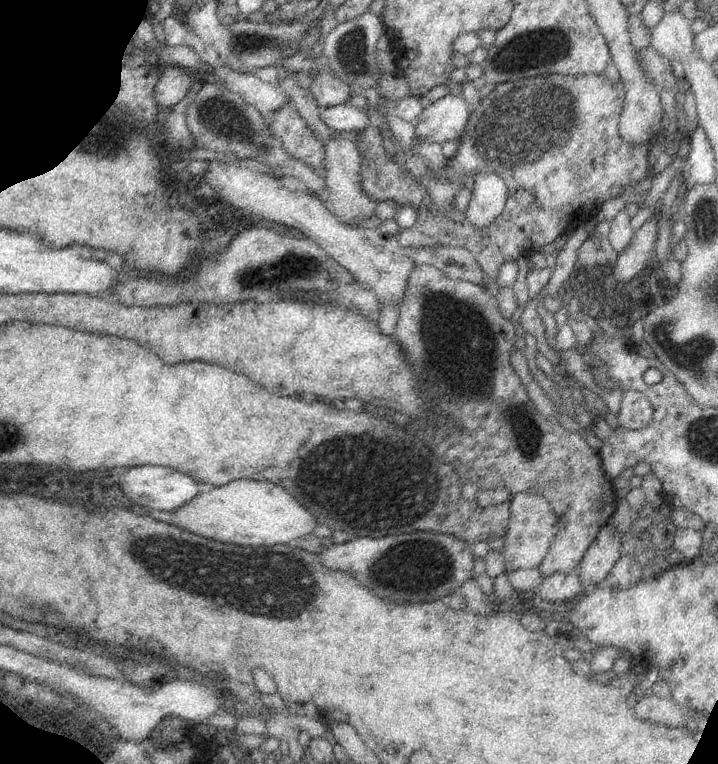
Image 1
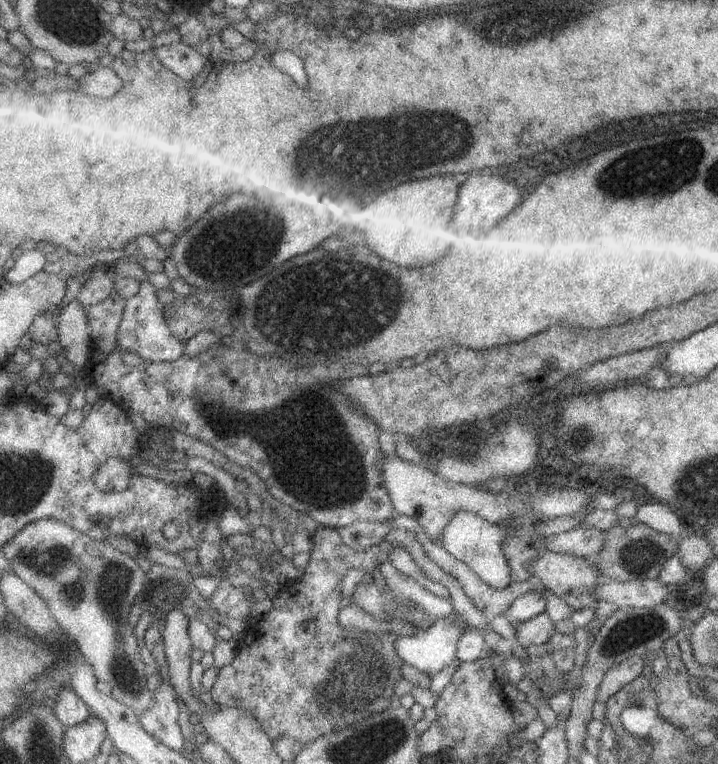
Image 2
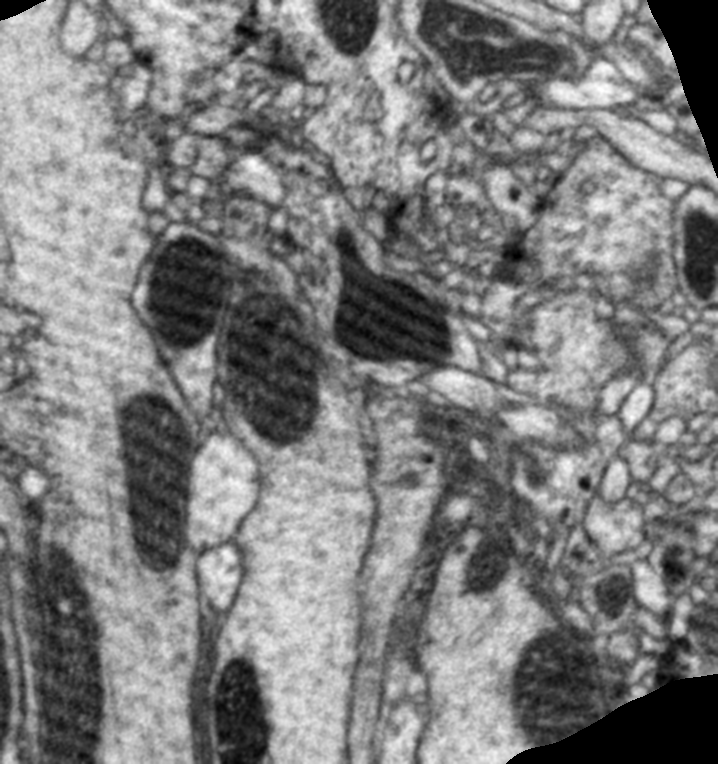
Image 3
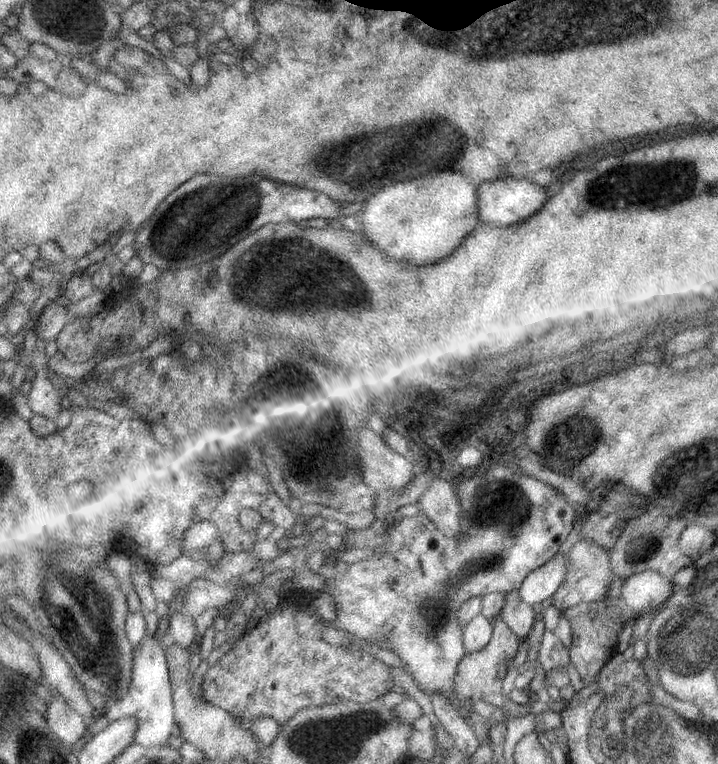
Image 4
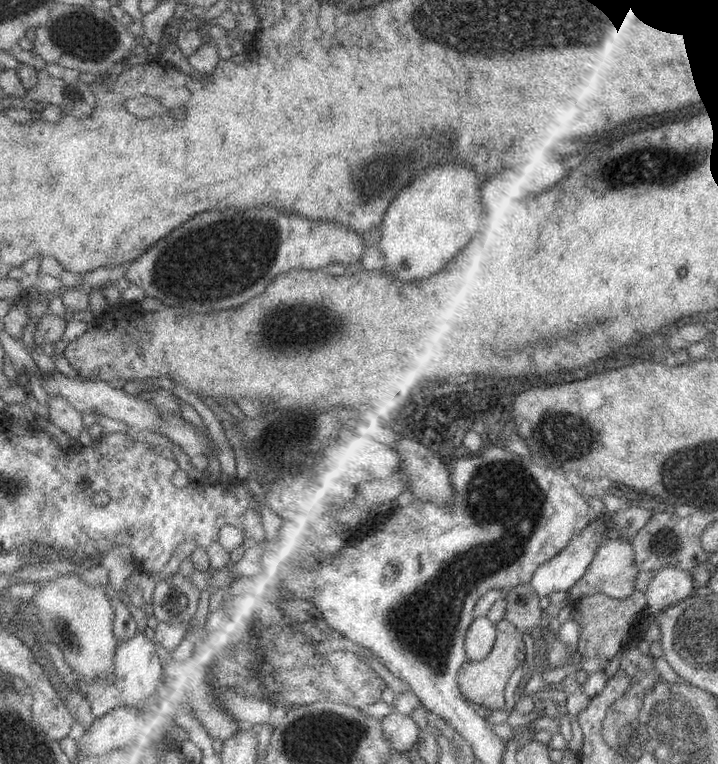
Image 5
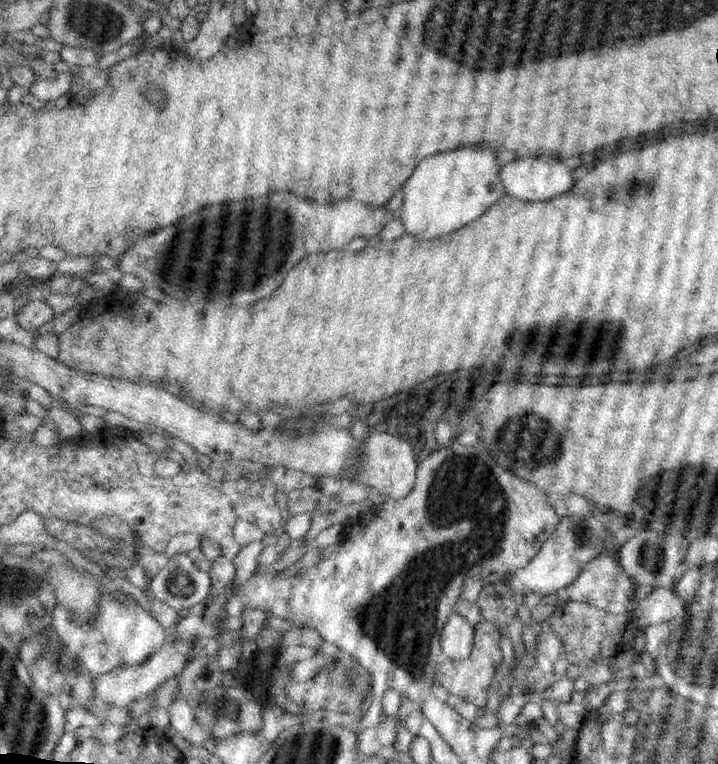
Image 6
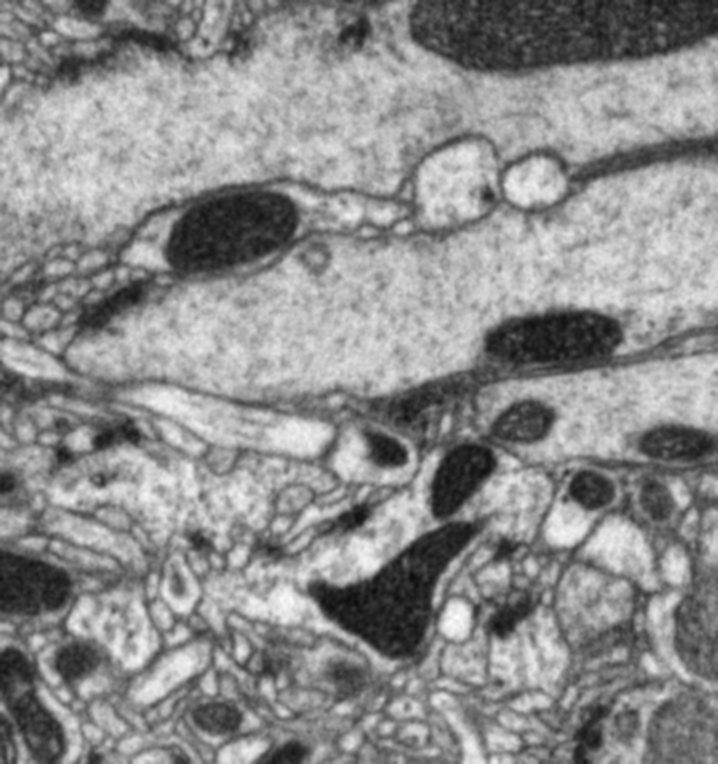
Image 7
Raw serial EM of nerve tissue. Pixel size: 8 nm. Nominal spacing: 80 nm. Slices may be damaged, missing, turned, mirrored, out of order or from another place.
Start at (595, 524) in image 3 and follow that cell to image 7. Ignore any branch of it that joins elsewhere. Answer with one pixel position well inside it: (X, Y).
(617, 542)

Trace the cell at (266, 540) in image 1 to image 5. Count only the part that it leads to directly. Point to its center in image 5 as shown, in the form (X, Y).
(426, 229)

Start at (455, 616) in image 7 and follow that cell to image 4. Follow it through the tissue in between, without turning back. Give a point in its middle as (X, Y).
(478, 634)

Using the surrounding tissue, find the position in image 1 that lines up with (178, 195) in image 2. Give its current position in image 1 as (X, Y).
(430, 639)

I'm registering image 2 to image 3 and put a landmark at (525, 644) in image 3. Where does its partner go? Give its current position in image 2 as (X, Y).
(662, 471)

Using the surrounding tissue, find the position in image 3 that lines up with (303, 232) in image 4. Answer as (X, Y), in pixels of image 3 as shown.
(228, 387)

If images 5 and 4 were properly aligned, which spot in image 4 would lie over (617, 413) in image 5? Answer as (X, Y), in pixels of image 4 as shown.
(620, 415)

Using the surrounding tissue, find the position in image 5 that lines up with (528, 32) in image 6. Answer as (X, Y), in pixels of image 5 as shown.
(526, 19)

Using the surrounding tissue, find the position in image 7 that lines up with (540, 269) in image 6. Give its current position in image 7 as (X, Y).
(530, 279)

